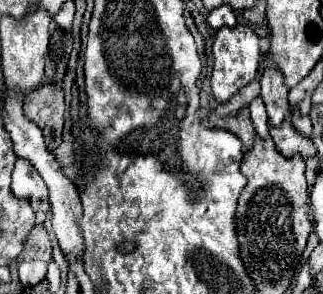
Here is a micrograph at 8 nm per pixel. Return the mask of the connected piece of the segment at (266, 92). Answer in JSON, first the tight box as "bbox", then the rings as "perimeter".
{"bbox":[261,67,289,127],"perimeter":[[[275,67],[265,69],[261,77],[261,97],[265,101],[269,123],[273,127],[279,127],[289,115],[287,95],[289,95],[289,87],[283,83],[283,75]]]}

